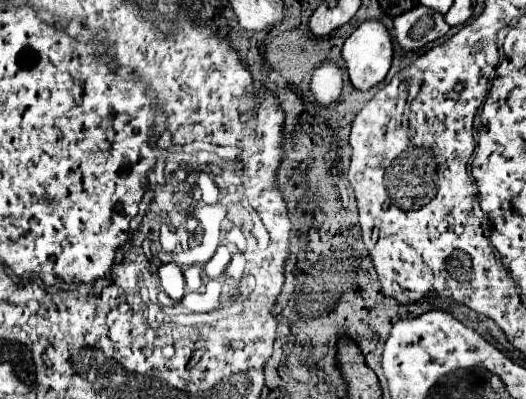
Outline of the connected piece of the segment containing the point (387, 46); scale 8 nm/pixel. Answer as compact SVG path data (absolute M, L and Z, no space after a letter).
M376 20L362 22L346 38L346 42L342 46L342 58L346 62L346 72L348 72L350 84L356 90L370 90L372 86L380 84L386 78L388 68L392 64L392 40L390 40L388 30L380 22L376 22Z

